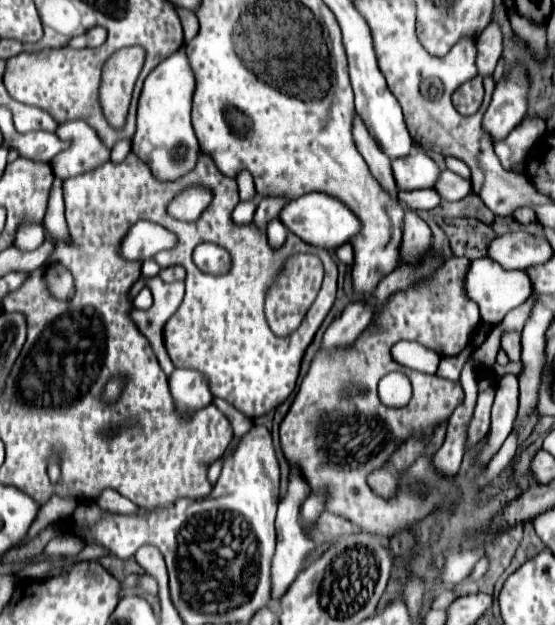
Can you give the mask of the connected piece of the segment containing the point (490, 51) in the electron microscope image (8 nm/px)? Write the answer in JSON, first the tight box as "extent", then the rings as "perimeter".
{"extent":[476,21,502,75],"perimeter":[[[492,21],[480,35],[478,35],[478,59],[476,65],[480,75],[488,75],[494,71],[500,55],[502,55],[502,29],[496,21]]]}

